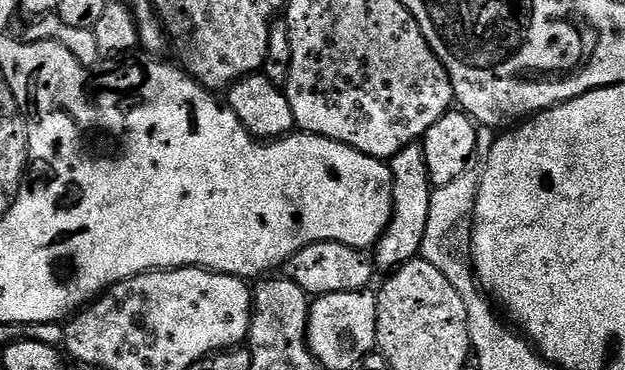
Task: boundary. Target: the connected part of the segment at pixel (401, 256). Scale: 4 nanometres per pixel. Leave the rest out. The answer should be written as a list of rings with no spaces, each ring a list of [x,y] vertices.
[[[419,144],[407,145],[390,159],[392,166],[392,218],[386,231],[374,246],[377,270],[395,271],[420,257],[422,239],[426,235],[426,219],[430,219],[430,199],[434,186],[426,171],[426,159]]]

